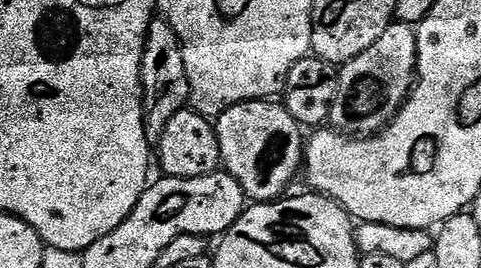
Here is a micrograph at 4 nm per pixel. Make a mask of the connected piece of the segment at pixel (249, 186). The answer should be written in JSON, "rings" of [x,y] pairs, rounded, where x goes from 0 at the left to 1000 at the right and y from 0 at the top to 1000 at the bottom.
{"rings":[[[536,373],[470,396],[449,429],[447,466],[459,619],[468,646],[497,672],[511,743],[528,757],[582,743],[599,713],[593,705],[607,687],[609,660],[628,646],[634,582],[630,485],[582,377]]]}

